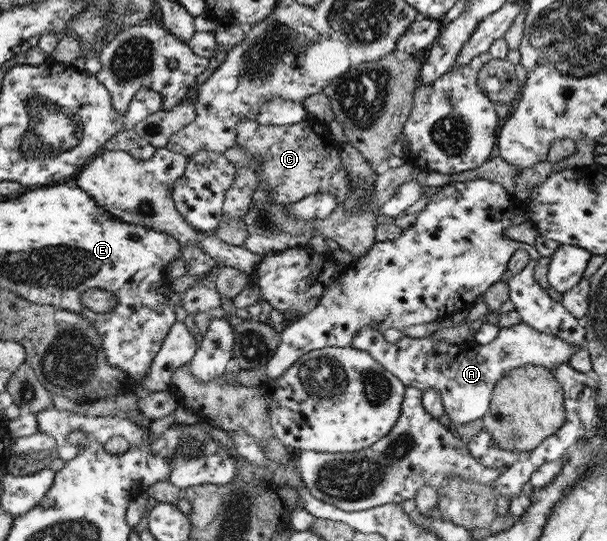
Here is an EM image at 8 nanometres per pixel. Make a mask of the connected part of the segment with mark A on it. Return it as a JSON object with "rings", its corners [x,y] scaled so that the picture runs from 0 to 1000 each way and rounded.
{"rings":[[[867,597],[824,606],[819,623],[802,638],[745,638],[725,634],[710,621],[677,625],[664,621],[654,634],[641,634],[631,612],[611,603],[598,603],[583,621],[580,645],[608,652],[634,684],[651,693],[667,717],[684,717],[695,725],[717,719],[725,738],[735,782],[748,786],[796,774],[806,762],[815,712],[845,682],[888,675],[913,684],[923,671],[937,671],[939,658],[952,645],[939,641],[924,627],[878,608]]]}

